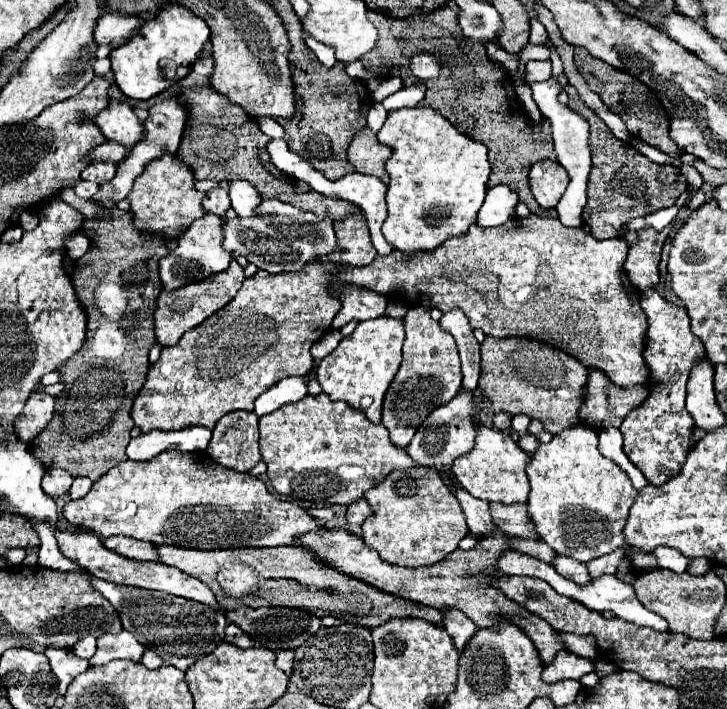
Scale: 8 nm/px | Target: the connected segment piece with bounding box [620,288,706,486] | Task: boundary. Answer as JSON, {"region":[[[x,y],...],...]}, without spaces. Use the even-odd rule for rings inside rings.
{"region":[[[654,288],[642,292],[640,306],[648,318],[646,342],[644,342],[644,362],[650,368],[648,378],[648,398],[634,408],[622,422],[620,432],[624,436],[624,452],[630,462],[640,468],[644,478],[652,486],[662,486],[674,478],[686,462],[692,450],[692,428],[694,420],[686,410],[686,384],[696,362],[706,358],[704,344],[690,330],[690,320],[686,308],[680,308],[666,298],[662,298]]]}

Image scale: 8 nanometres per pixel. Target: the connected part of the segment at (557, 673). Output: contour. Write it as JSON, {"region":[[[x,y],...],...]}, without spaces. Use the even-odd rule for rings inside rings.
{"region":[[[560,650],[556,658],[546,664],[542,672],[544,682],[558,682],[558,680],[580,680],[584,674],[592,672],[592,662],[588,658],[580,658],[568,650]]]}

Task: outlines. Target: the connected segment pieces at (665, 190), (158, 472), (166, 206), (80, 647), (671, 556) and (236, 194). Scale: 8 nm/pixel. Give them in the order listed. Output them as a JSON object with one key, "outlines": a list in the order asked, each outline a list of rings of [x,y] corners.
{"outlines":[[[[568,84],[564,88],[570,96],[568,106],[584,116],[590,122],[590,150],[592,150],[592,172],[588,178],[588,204],[582,212],[584,224],[590,226],[590,234],[594,238],[616,238],[620,228],[632,218],[652,214],[660,208],[672,206],[678,196],[686,190],[686,184],[676,180],[674,184],[664,184],[658,180],[660,164],[650,162],[638,150],[634,150],[628,142],[616,138],[608,126],[580,100],[578,92]]],[[[180,450],[160,452],[148,462],[126,460],[110,468],[84,498],[64,506],[64,518],[102,538],[122,534],[152,544],[200,550],[296,546],[304,532],[324,528],[296,502],[272,496],[266,484],[250,472],[222,468],[204,452]]],[[[164,154],[162,158],[150,162],[146,170],[134,180],[134,188],[128,194],[128,200],[132,202],[136,228],[140,228],[142,232],[156,232],[164,238],[178,238],[180,232],[184,232],[196,218],[204,216],[200,204],[204,194],[196,192],[192,184],[194,178],[190,168],[176,160],[174,156]]],[[[86,636],[86,638],[82,638],[74,648],[72,648],[72,652],[78,656],[78,658],[92,658],[94,656],[94,652],[96,652],[96,638],[94,636]]],[[[660,546],[660,556],[664,556],[664,560],[670,560],[670,570],[676,574],[686,572],[686,566],[690,564],[690,558],[686,558],[678,550],[672,550],[666,546]]],[[[230,180],[228,194],[232,200],[232,208],[238,216],[252,216],[254,208],[260,204],[260,194],[246,180]]]]}

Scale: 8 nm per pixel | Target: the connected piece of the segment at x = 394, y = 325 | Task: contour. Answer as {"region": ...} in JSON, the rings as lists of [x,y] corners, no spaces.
{"region":[[[382,316],[368,322],[360,322],[356,330],[350,336],[342,338],[338,348],[318,364],[316,380],[330,396],[330,400],[342,400],[348,406],[364,412],[370,422],[380,424],[382,398],[402,362],[402,342],[404,328],[402,320],[398,318]]]}

